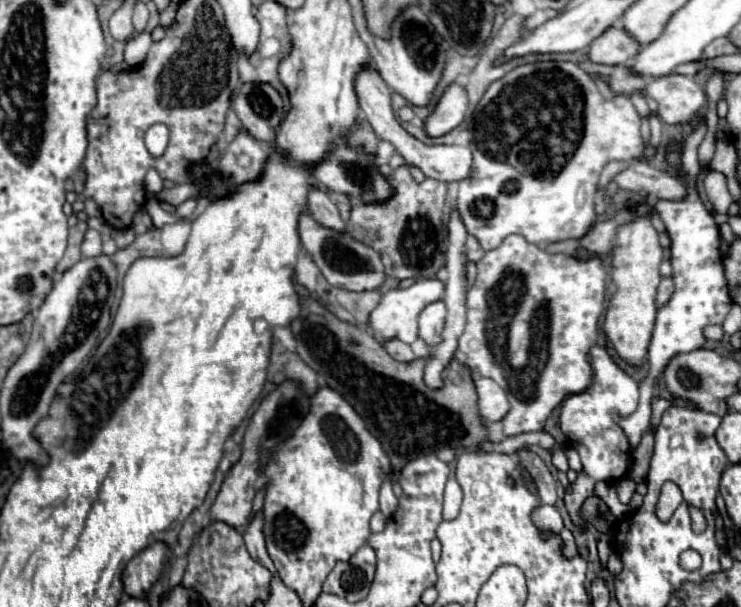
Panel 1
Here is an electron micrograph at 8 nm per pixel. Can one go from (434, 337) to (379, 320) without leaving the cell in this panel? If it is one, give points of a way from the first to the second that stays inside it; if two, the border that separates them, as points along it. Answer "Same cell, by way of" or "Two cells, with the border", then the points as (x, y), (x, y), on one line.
Two cells, with the border (419, 340), (419, 314), (423, 311), (423, 308), (427, 306), (427, 304), (443, 299)

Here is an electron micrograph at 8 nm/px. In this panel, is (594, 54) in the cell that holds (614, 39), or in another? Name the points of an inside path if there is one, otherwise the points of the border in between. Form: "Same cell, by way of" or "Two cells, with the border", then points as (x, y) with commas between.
Same cell, by way of (606, 48)

